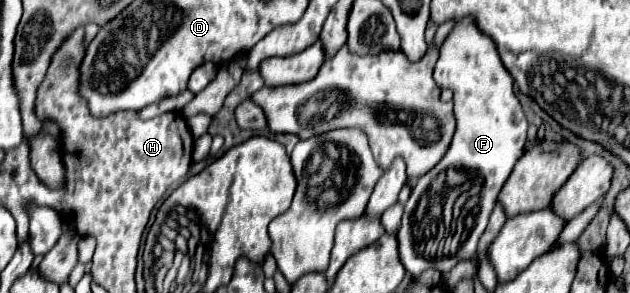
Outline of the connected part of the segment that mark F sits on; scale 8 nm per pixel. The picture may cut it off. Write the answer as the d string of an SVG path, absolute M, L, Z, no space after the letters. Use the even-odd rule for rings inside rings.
M463 19L447 35L439 49L433 77L441 89L453 91L457 131L447 155L413 187L401 229L397 231L401 263L413 277L419 277L427 269L447 273L459 261L475 257L497 195L511 175L513 165L525 153L529 127L513 91L513 77L501 63L495 43L477 29L473 19ZM449 171L457 175L453 183L447 181ZM451 197L457 197L459 205L451 207L451 221L447 221L447 199L451 201Z

